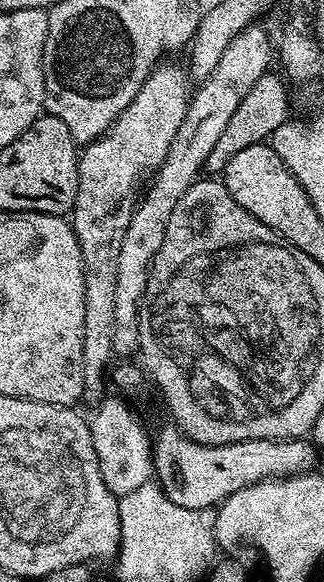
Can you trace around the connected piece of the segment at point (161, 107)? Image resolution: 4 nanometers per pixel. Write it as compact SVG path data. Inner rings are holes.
M161 61L152 69L142 88L138 88L138 96L126 104L105 134L79 151L74 166L76 199L70 221L80 245L84 269L86 316L82 320L82 376L85 403L96 404L105 397L104 377L108 374L108 365L114 361L114 291L122 236L138 205L142 187L166 160L170 144L188 110L190 75L181 63L179 66L168 61Z

